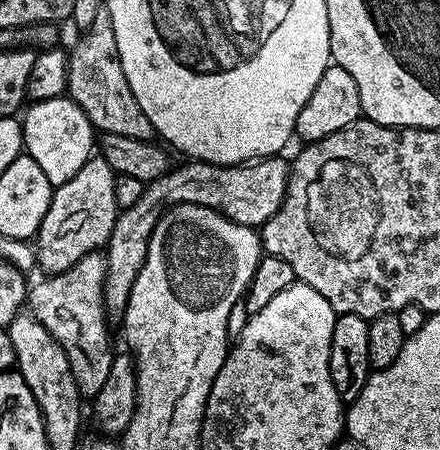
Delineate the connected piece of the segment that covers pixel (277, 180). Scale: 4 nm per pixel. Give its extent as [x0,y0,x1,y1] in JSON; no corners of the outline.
[104,156,290,307]

